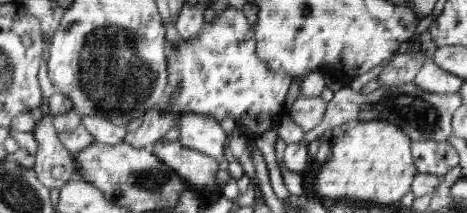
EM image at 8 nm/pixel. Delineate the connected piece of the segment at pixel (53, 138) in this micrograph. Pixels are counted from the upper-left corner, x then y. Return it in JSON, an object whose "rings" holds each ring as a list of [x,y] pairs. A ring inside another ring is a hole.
{"rings":[[[37,113],[37,122],[33,131],[38,143],[33,170],[41,184],[49,191],[62,188],[72,179],[75,168],[73,153],[61,143],[58,131],[53,126],[53,115],[42,116]]]}

